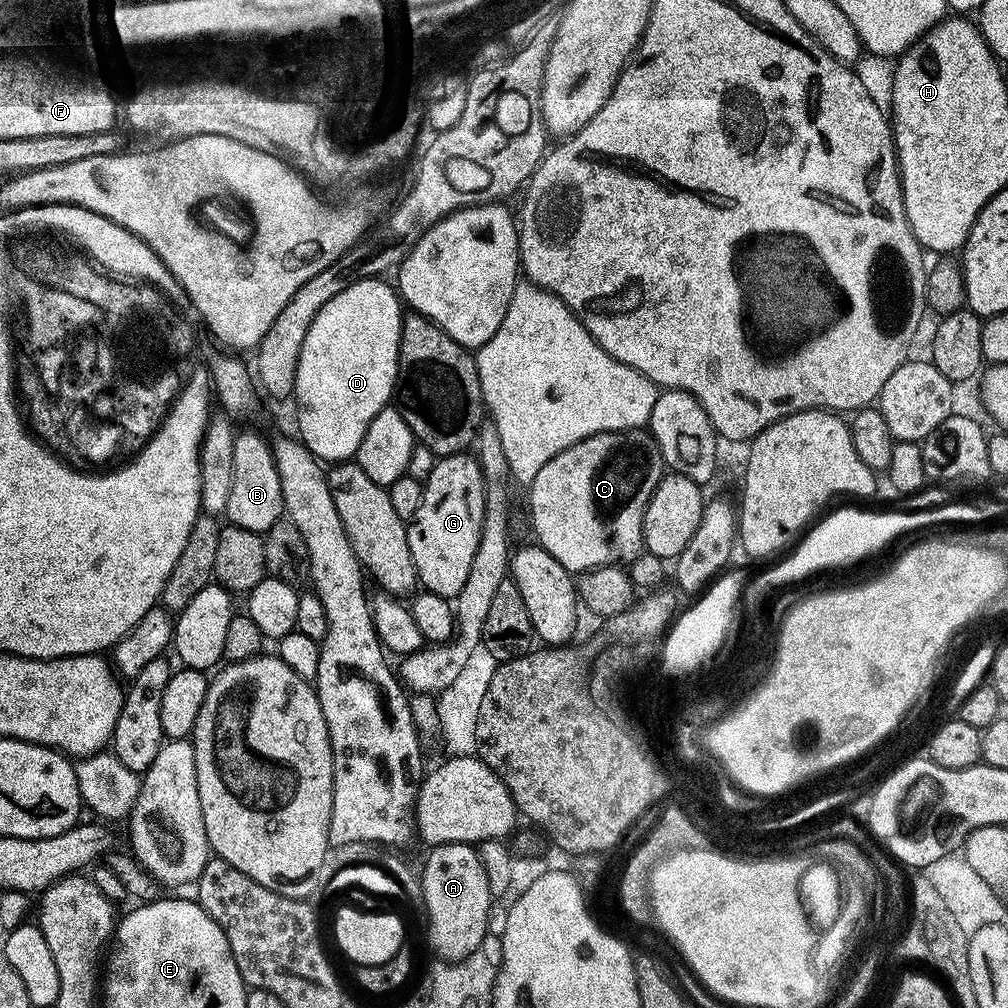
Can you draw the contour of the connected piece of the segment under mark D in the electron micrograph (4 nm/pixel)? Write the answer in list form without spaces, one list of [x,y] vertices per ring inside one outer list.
[[[361,278],[343,288],[310,322],[310,331],[302,337],[298,344],[300,357],[298,358],[298,374],[296,375],[296,413],[298,414],[298,430],[300,431],[299,439],[311,450],[316,459],[321,462],[343,462],[351,461],[356,455],[358,446],[362,442],[362,434],[366,434],[366,426],[378,414],[378,410],[389,407],[391,398],[393,399],[396,392],[396,374],[400,370],[400,325],[402,323],[402,300],[398,295],[397,289],[391,283],[383,284],[380,278]]]

